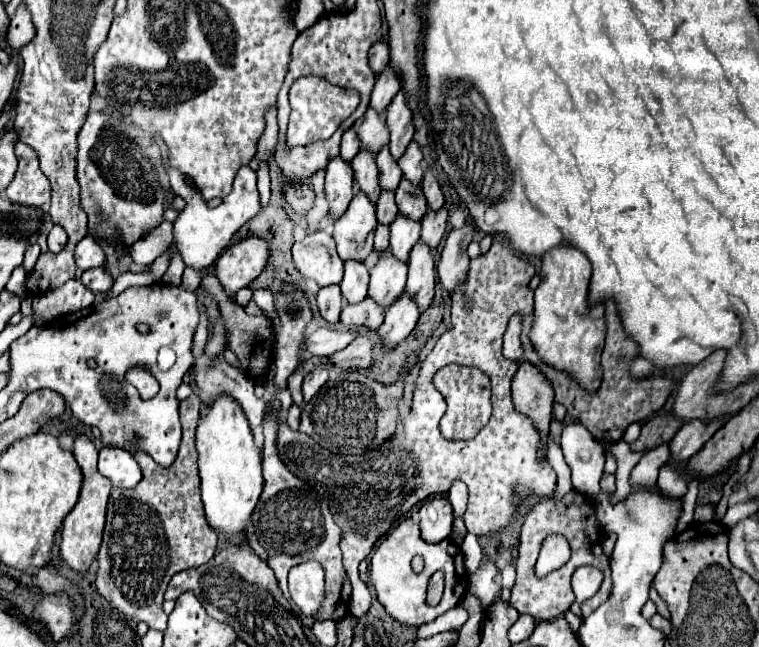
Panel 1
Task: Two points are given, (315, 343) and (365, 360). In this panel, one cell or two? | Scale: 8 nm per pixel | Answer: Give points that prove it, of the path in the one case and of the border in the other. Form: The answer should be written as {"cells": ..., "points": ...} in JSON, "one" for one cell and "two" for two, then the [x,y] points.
{"cells":"two","points":[[329,359],[332,354],[349,346],[353,339],[359,337],[361,331]]}

